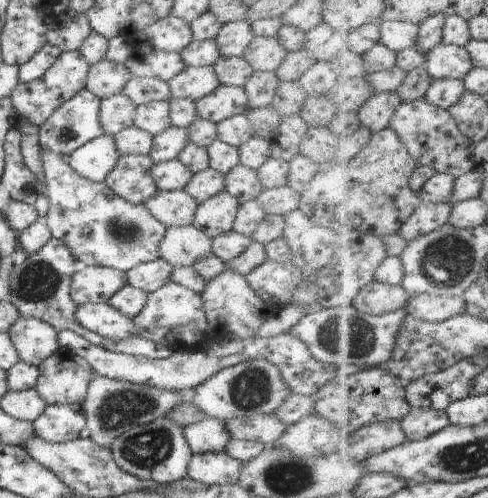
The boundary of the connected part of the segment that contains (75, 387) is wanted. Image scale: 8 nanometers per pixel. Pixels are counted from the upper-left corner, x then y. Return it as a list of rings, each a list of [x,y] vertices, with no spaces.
[[[60,349],[38,366],[35,390],[49,406],[81,405],[92,373],[87,360]]]

